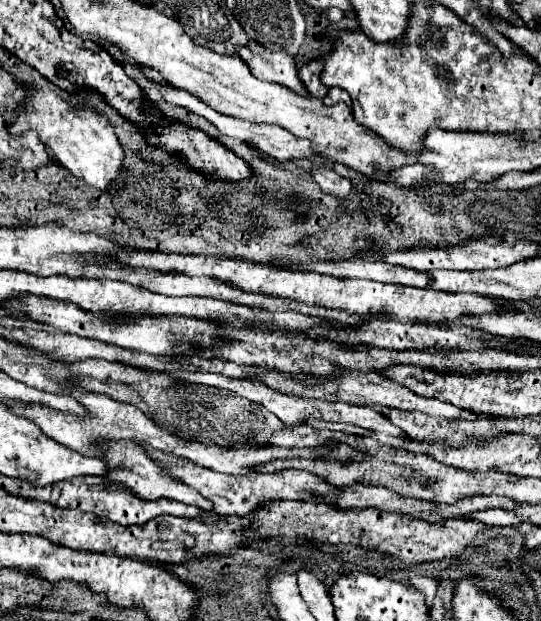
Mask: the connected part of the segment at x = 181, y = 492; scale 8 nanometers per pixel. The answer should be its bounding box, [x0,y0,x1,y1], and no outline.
[103,442,213,510]

